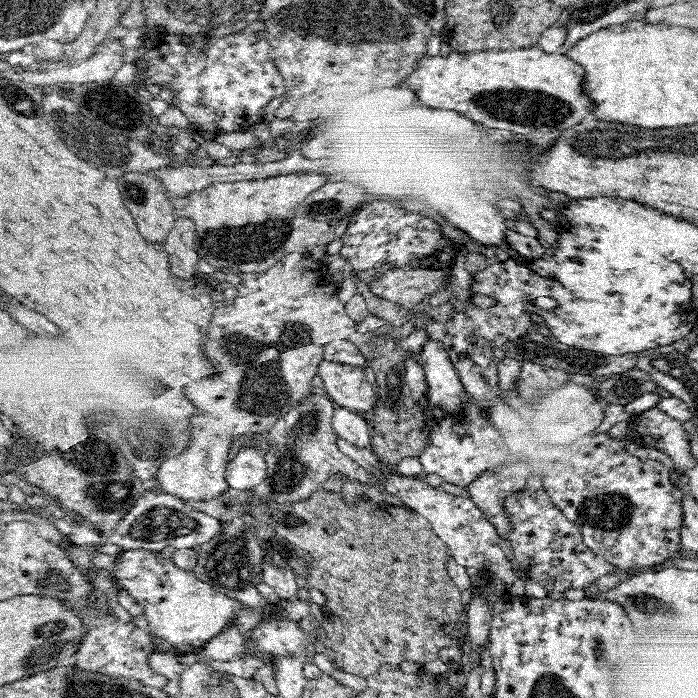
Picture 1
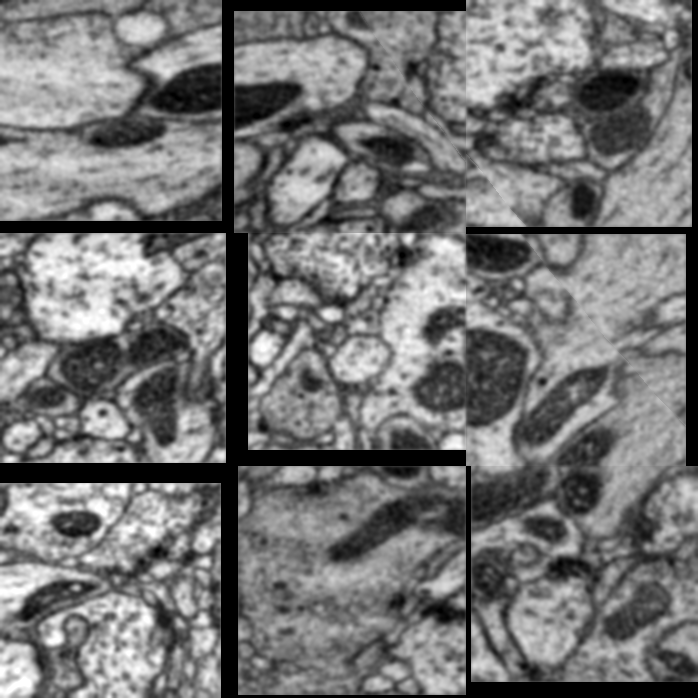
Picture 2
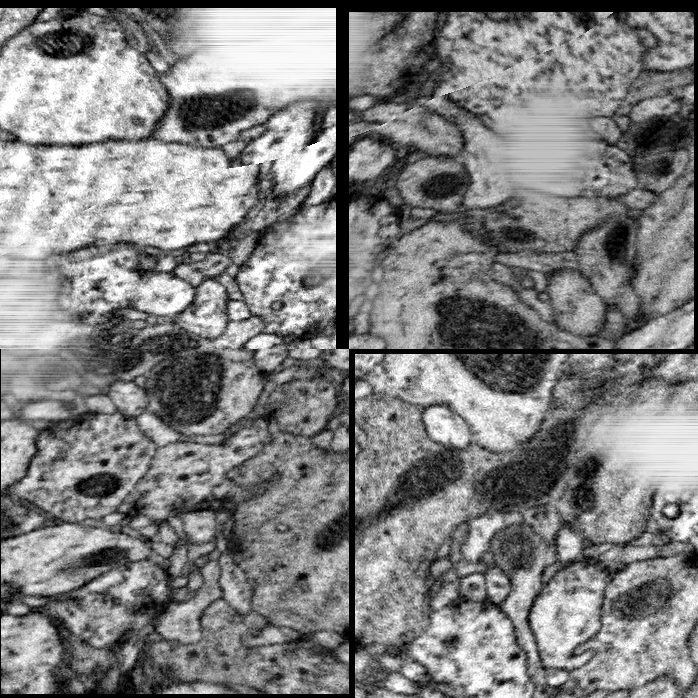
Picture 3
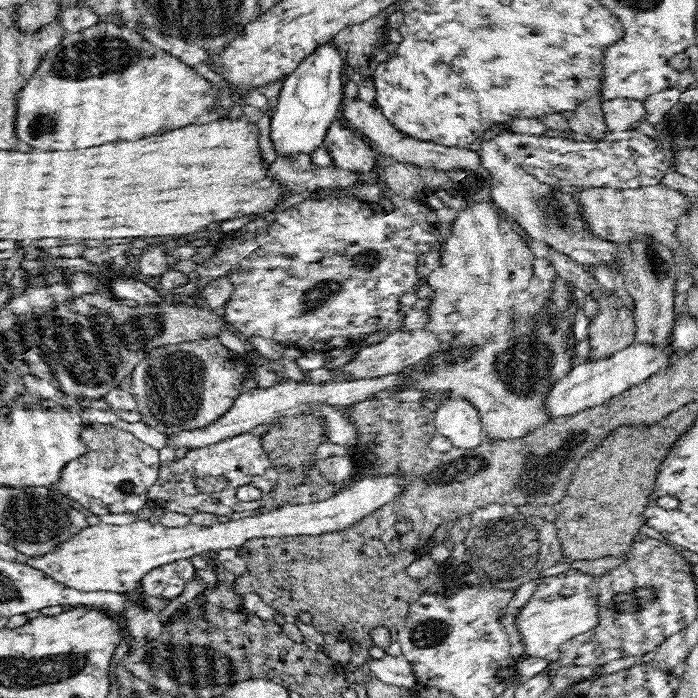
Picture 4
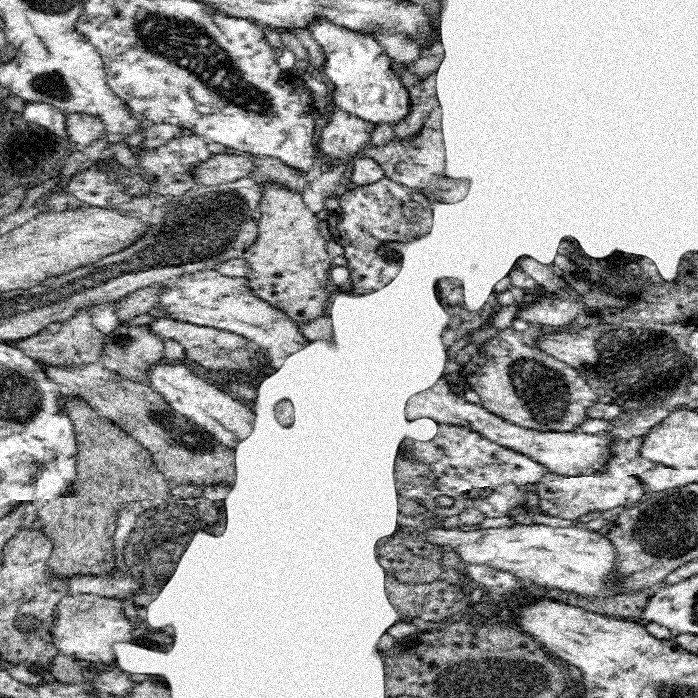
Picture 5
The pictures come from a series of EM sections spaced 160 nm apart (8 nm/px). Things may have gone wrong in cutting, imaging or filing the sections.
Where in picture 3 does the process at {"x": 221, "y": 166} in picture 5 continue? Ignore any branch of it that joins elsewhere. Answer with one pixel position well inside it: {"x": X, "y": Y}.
{"x": 409, "y": 124}

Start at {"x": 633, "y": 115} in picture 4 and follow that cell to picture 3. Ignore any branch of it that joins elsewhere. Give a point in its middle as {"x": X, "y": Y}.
{"x": 669, "y": 105}

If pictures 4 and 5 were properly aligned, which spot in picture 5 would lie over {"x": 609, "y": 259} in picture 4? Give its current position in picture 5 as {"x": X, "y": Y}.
{"x": 148, "y": 272}

